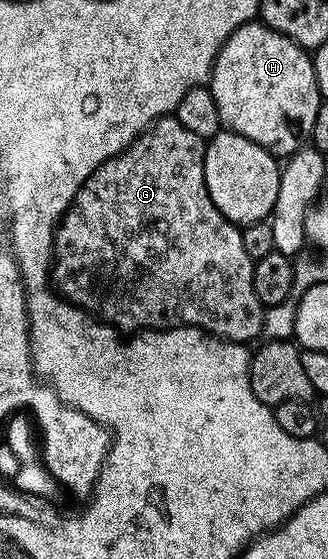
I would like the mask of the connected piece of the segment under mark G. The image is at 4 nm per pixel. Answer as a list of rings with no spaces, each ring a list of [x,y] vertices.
[[[166,115],[154,121],[145,132],[140,133],[130,145],[119,155],[103,162],[90,177],[69,204],[69,209],[57,223],[53,235],[53,255],[51,258],[51,284],[60,296],[73,305],[96,315],[102,322],[108,323],[121,331],[148,331],[150,329],[180,329],[192,327],[203,329],[215,337],[223,337],[227,341],[242,343],[256,342],[261,328],[265,325],[266,310],[259,303],[253,286],[254,258],[247,255],[247,247],[241,238],[242,230],[221,214],[219,207],[211,203],[211,195],[207,191],[205,178],[206,138],[195,135],[195,131],[187,131],[183,123],[175,115]]]

